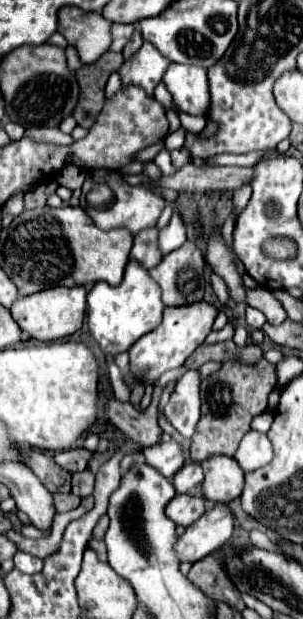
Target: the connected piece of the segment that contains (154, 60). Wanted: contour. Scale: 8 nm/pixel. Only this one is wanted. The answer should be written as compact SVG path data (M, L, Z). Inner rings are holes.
M145 40L141 50L119 68L123 86L137 84L145 88L147 94L153 94L153 88L161 82L163 74L167 72L167 64L171 64L171 60L163 58L163 54L159 54L159 50L155 50L155 46Z

